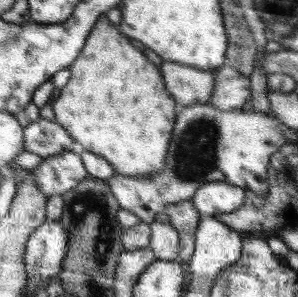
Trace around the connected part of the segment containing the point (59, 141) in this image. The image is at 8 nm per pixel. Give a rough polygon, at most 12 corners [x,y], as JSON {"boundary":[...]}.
{"boundary":[[55,120],[28,121],[26,150],[42,158],[70,150],[73,137]]}

